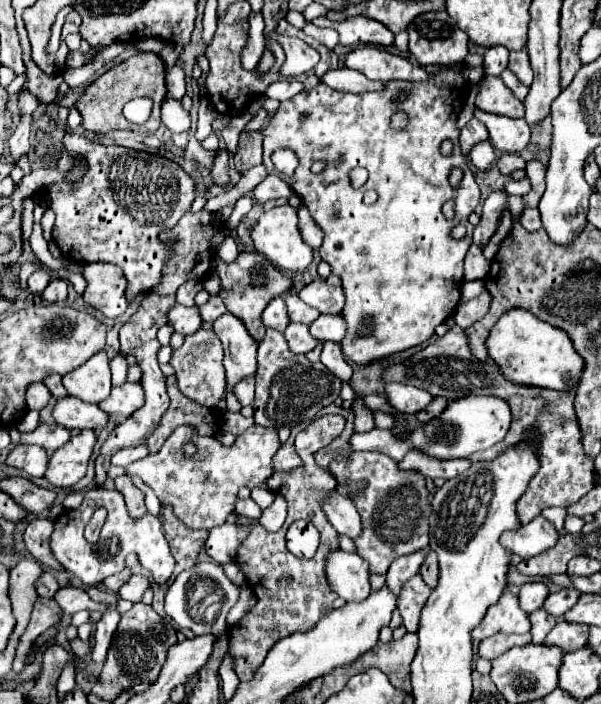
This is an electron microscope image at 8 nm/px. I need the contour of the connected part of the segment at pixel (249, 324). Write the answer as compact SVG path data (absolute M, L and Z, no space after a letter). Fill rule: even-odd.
M240 253L238 259L230 265L222 263L222 259L218 259L218 255L214 255L212 273L216 273L222 279L220 297L226 305L226 309L232 315L236 315L240 321L244 321L248 333L254 337L254 341L260 343L262 337L264 337L264 325L262 325L262 319L260 319L264 307L274 297L286 293L292 287L292 281L286 275L282 275L264 255L258 255L258 253ZM234 285L240 285L240 287L234 287Z

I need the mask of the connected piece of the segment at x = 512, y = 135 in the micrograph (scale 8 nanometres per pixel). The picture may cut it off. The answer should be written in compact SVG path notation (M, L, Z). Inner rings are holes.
M474 109L474 117L478 117L486 125L490 133L490 141L498 151L518 153L526 149L530 141L530 127L524 119L510 119L502 115L482 113L480 109Z

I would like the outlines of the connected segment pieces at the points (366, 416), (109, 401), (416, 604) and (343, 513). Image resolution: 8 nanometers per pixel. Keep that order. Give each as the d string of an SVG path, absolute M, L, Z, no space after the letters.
M356 397L350 411L354 413L354 429L356 431L370 431L374 429L374 419L372 419L372 413L364 407L364 399L362 397Z
M124 383L118 387L112 387L112 393L100 401L100 409L106 411L108 415L122 415L122 417L130 417L130 413L134 413L136 409L140 409L144 405L144 391L140 383Z
M420 575L410 577L406 585L402 585L402 593L398 595L398 611L404 619L404 627L408 633L416 633L418 621L420 621L420 611L430 597L432 589L422 581Z
M332 489L324 497L322 511L326 513L328 521L334 525L334 529L338 533L348 535L350 539L356 539L360 535L360 531L362 531L362 527L360 527L360 515L358 515L354 503L346 495L342 495L336 489Z

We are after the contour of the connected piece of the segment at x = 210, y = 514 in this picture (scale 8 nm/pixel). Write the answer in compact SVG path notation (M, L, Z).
M252 425L240 437L236 437L234 445L230 447L224 447L214 437L202 437L194 427L188 427L188 437L194 441L194 445L198 445L198 453L194 453L194 457L178 453L178 429L174 429L174 433L164 441L160 453L130 463L126 473L138 475L144 483L148 483L160 503L172 505L174 515L184 521L186 527L214 529L222 525L234 511L234 501L238 501L240 487L254 489L264 485L272 475L270 465L280 447L278 433L274 429Z

